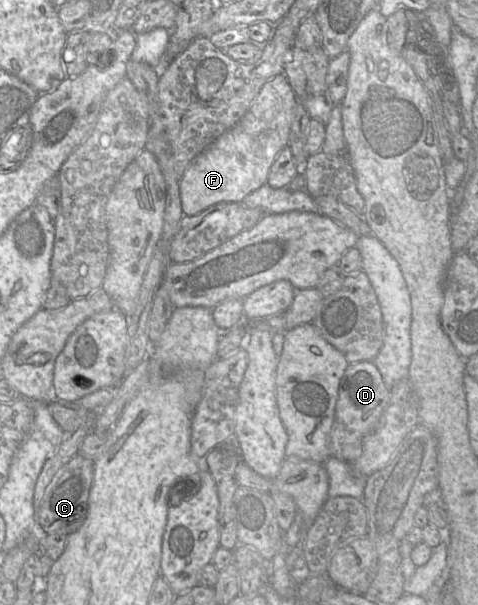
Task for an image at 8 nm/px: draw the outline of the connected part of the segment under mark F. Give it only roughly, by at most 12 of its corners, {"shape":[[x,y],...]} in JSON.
{"shape":[[284,74],[199,153],[183,214],[240,203],[267,183],[298,101]]}

